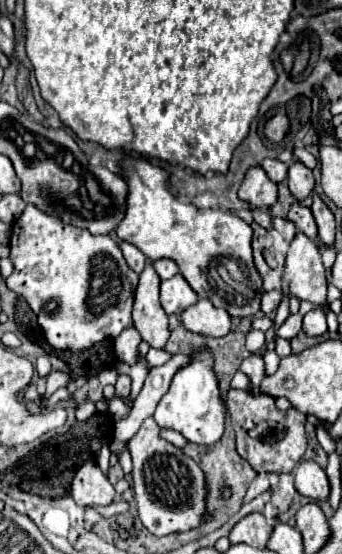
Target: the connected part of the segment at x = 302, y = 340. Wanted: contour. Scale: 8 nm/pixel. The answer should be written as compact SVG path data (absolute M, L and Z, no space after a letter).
M300 332L294 340L292 340L292 354L298 354L298 352L302 352L302 350L306 350L306 348L310 348L310 346L316 346L318 342L324 342L326 340L326 334L324 336L318 336L318 338L310 338L310 336L306 336L304 332Z

